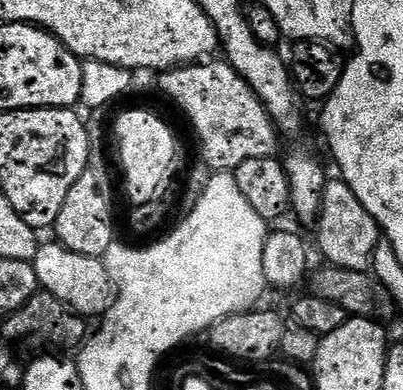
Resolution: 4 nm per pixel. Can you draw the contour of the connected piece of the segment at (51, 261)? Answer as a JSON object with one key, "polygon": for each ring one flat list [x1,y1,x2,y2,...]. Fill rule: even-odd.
{"polygon":[[41,244,34,262,41,290,54,295,54,299,62,299,62,303,69,305,75,313,80,314,85,319,93,319,92,317,96,317,95,319,103,318,104,314,108,313,110,307,116,302,116,286,112,284,112,277,108,274,108,266,99,257,78,255,78,251,70,251,65,245,51,244]]}

